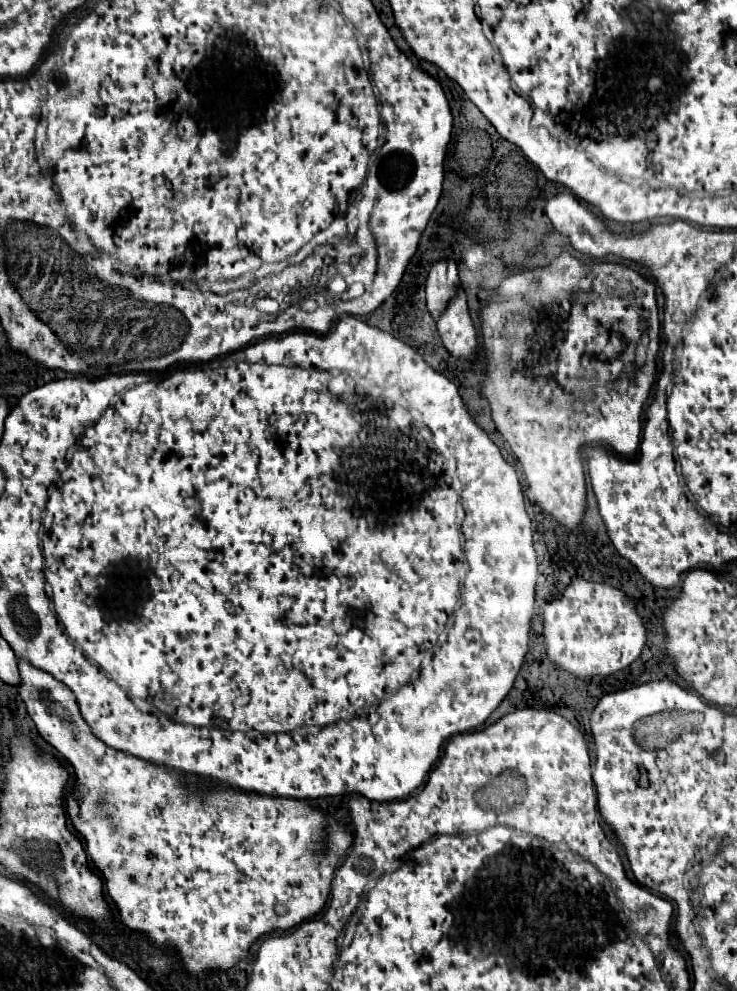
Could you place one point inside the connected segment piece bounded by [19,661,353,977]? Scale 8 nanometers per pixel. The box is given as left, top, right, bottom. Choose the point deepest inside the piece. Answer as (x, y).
(203, 874)

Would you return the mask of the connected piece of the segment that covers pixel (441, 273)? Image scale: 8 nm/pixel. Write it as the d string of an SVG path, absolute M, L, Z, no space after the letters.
M439 259L431 265L425 289L427 289L427 307L435 319L445 309L447 301L455 295L455 289L459 285L457 273L459 271L455 259Z

